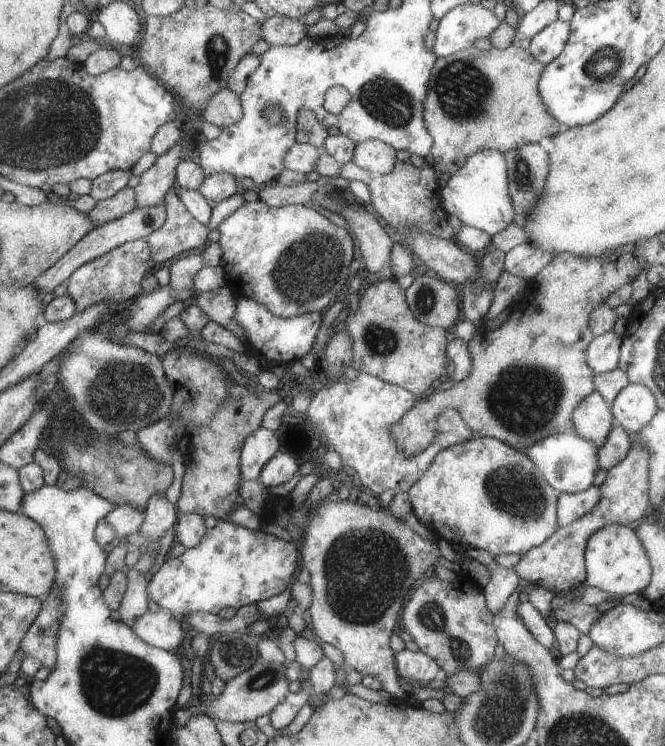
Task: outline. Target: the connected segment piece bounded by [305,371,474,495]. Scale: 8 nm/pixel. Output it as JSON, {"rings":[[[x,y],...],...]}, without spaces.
{"rings":[[[358,371],[358,376],[353,380],[345,376],[329,379],[328,384],[309,399],[305,414],[316,426],[317,432],[326,438],[325,444],[339,454],[344,465],[351,467],[350,476],[356,480],[357,488],[370,489],[375,495],[385,490],[398,493],[406,492],[416,484],[438,453],[474,436],[473,430],[464,423],[455,408],[444,408],[437,418],[437,440],[424,452],[410,458],[398,448],[392,426],[417,402],[412,392],[387,383],[379,376]]]}

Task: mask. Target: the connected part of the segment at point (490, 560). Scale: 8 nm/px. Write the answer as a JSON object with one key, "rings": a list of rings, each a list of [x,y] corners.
{"rings":[[[466,548],[467,556],[478,560],[487,567],[492,577],[490,582],[482,588],[485,593],[485,601],[489,603],[489,610],[494,614],[500,612],[507,603],[508,597],[520,589],[518,582],[520,577],[515,570],[499,565],[492,555],[482,549]]]}

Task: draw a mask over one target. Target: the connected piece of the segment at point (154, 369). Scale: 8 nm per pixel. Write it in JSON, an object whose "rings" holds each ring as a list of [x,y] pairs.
{"rings":[[[90,329],[61,352],[59,384],[85,424],[96,433],[112,436],[139,431],[172,412],[172,391],[162,358],[138,347],[113,343],[104,333]]]}

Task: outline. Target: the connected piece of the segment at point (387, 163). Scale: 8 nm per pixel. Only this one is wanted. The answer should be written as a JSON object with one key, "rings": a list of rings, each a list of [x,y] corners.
{"rings":[[[368,139],[356,144],[353,162],[373,176],[379,176],[392,173],[398,160],[396,149],[389,143]]]}

